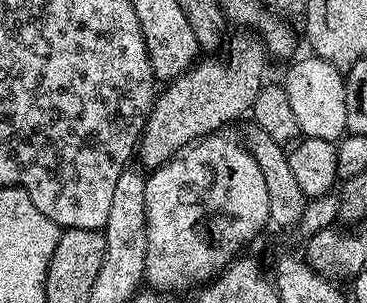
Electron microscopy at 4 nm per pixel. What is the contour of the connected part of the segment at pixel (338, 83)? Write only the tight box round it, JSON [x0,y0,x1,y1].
[283,57,347,141]

